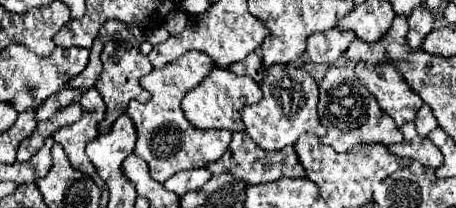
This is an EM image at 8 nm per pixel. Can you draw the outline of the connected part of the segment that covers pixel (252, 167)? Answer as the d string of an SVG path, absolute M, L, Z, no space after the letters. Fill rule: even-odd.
M244 131L234 133L232 143L230 143L230 151L226 151L226 155L222 155L222 159L218 159L218 163L212 163L208 167L214 175L220 173L230 173L234 175L234 179L244 181L246 185L256 185L256 183L266 183L266 181L276 181L280 177L304 177L302 165L298 163L298 157L294 155L294 147L286 147L282 151L262 151Z

